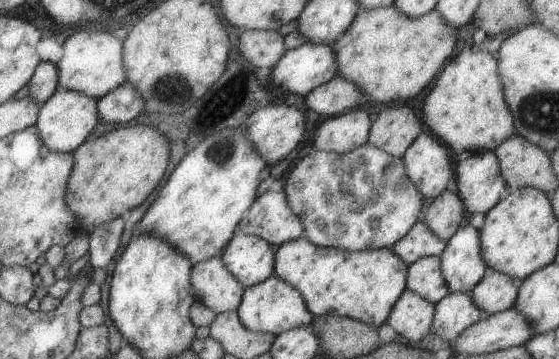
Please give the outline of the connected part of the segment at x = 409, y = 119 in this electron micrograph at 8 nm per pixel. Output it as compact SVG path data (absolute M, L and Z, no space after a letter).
M407 106L379 111L368 131L367 143L392 155L403 157L411 142L421 133L421 123Z

